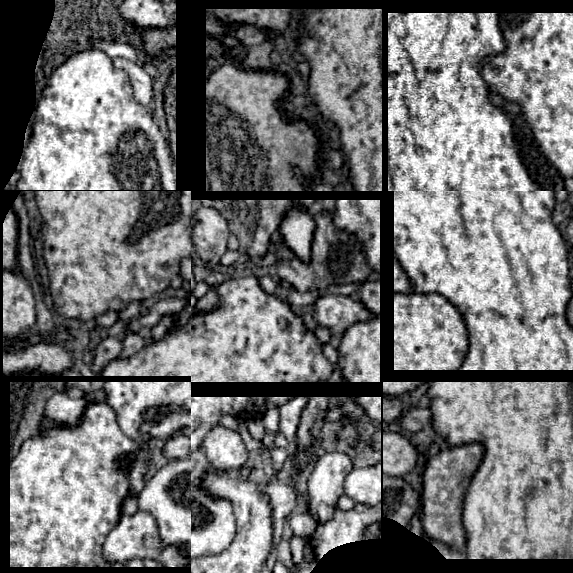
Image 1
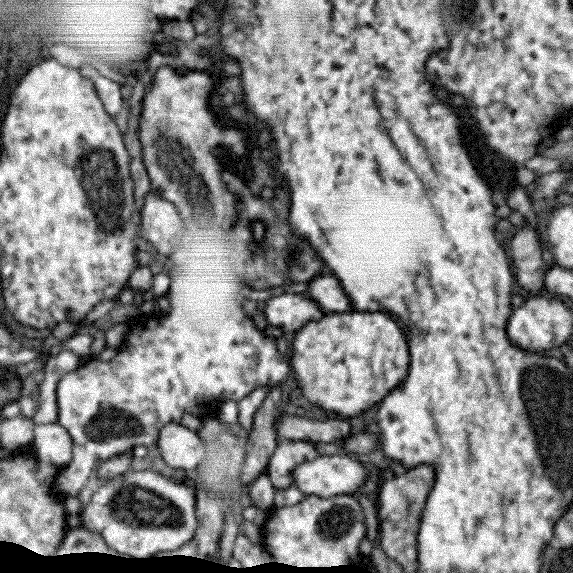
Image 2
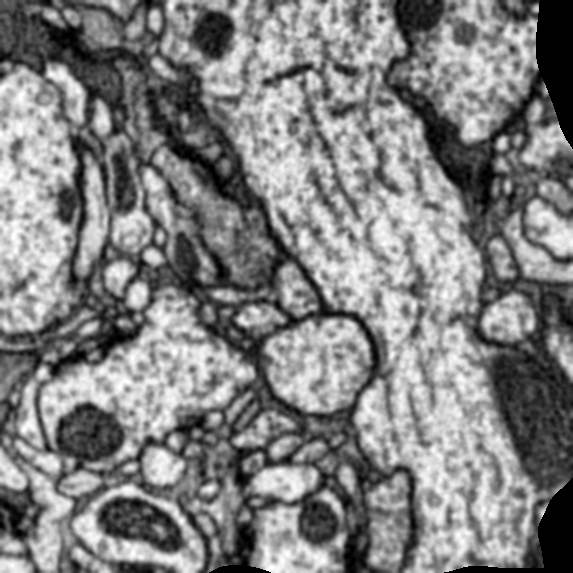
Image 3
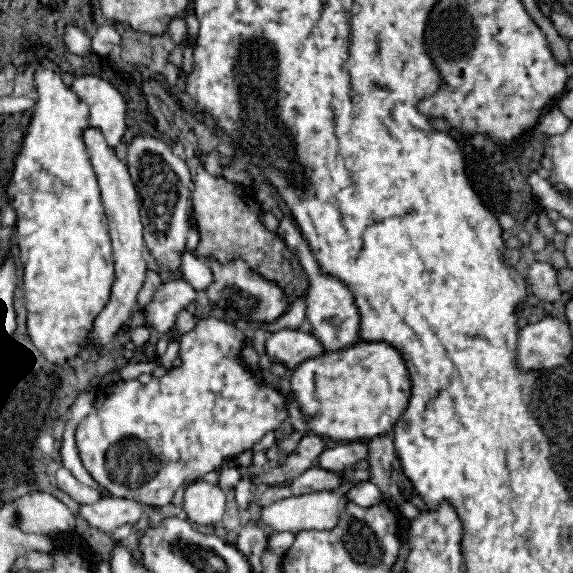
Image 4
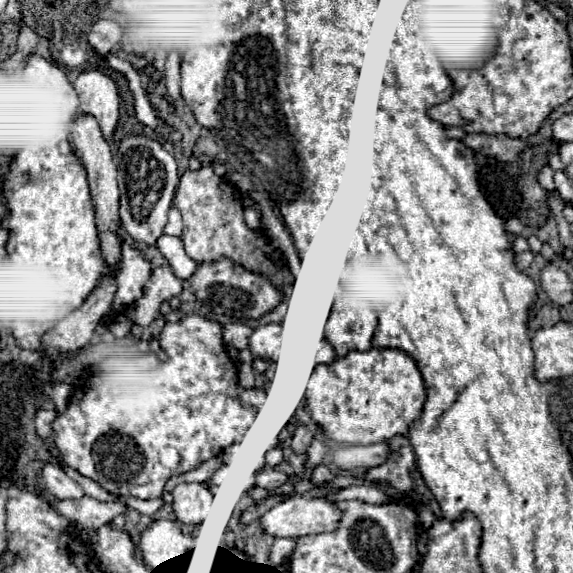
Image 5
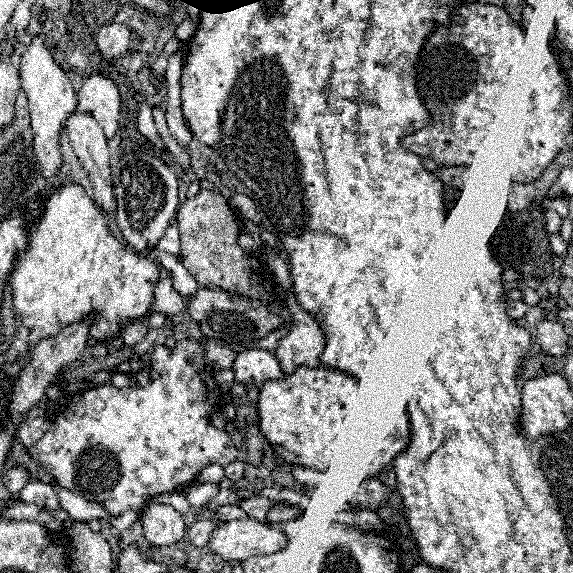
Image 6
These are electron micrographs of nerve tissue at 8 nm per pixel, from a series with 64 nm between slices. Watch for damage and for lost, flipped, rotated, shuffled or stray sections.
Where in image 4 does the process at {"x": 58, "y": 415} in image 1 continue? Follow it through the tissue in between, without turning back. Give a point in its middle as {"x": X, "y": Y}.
{"x": 39, "y": 512}

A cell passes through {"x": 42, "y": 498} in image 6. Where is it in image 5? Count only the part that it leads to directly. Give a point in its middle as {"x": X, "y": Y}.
{"x": 57, "y": 482}

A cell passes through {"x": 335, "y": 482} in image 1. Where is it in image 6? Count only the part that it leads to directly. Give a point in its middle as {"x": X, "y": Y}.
{"x": 370, "y": 494}

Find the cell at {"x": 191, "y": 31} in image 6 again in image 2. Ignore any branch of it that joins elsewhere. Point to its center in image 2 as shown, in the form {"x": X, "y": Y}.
{"x": 182, "y": 31}

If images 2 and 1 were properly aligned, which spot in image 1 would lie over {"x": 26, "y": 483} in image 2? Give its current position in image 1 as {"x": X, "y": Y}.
{"x": 80, "y": 465}

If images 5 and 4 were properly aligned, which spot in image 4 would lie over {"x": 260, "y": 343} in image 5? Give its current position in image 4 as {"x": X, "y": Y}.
{"x": 275, "y": 348}

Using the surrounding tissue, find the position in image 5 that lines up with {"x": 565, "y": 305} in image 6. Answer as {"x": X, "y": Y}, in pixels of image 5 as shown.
{"x": 565, "y": 252}

